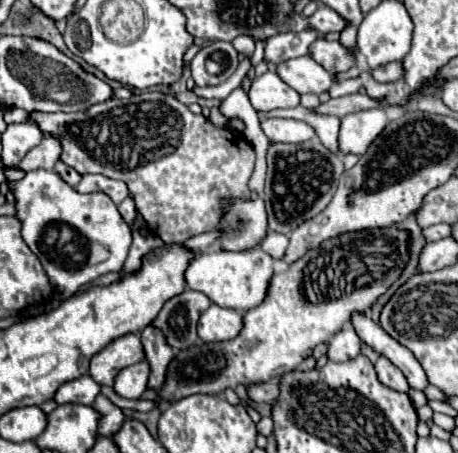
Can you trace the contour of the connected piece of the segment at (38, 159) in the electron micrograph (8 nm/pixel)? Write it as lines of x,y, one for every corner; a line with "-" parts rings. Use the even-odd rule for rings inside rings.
53,136
43,138
43,142
39,146
35,146
35,150
31,150
27,154
27,158
23,158
23,162
19,164
19,168
23,170
51,170
55,166
55,162
61,156
61,142

